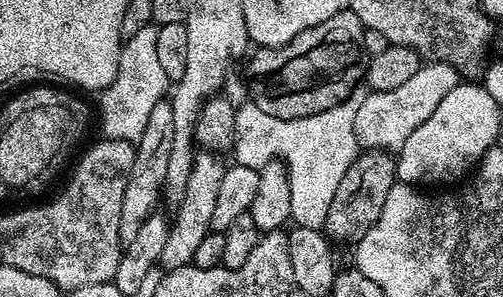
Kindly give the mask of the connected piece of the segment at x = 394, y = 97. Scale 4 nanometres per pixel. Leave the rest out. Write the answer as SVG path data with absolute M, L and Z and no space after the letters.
M424 62L405 81L405 85L388 91L371 91L364 94L361 109L357 109L355 136L364 148L372 151L390 152L403 146L409 135L429 117L433 117L433 109L441 105L441 97L449 93L461 81L461 75L450 63Z

